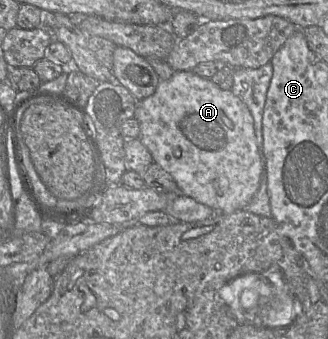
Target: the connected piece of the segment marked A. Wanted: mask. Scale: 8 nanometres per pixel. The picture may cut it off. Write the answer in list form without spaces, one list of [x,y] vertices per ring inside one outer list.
[[[174,71],[169,79],[159,81],[152,95],[137,101],[134,118],[139,123],[139,140],[150,152],[153,162],[173,177],[181,194],[207,205],[216,214],[246,210],[259,189],[264,158],[257,146],[252,114],[231,90],[223,90],[193,71]]]

